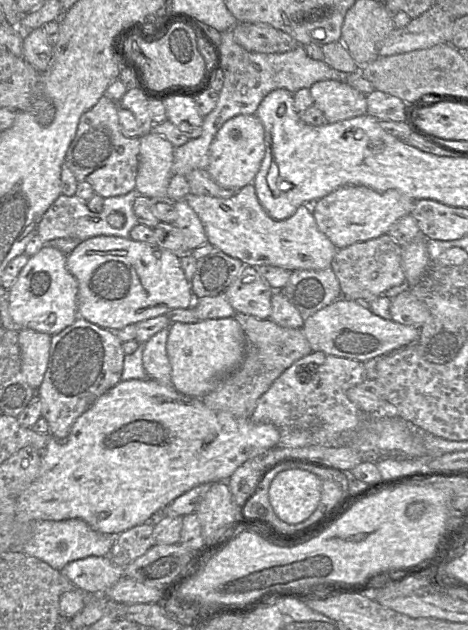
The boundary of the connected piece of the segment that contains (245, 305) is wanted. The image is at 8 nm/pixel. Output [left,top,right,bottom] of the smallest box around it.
[224,266,274,320]

